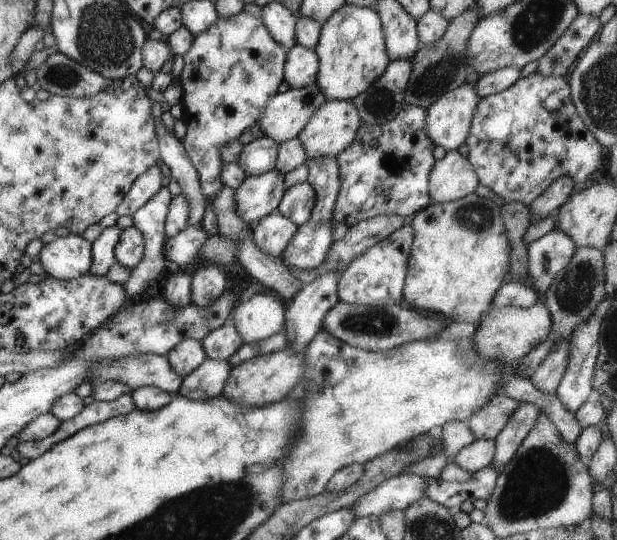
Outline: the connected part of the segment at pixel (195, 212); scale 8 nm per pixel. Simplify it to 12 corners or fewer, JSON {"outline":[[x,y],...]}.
{"outline":[[156,121],[160,158],[202,227],[208,199],[182,140]]}

